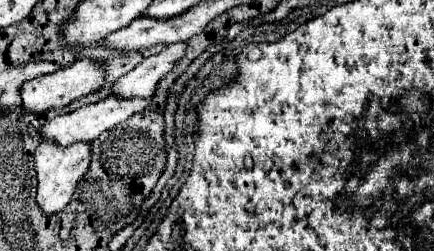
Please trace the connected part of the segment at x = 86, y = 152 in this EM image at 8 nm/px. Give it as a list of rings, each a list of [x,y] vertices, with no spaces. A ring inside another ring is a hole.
[[[49,139],[41,141],[41,145],[35,151],[35,169],[37,169],[37,179],[39,179],[37,203],[47,215],[59,213],[69,205],[79,179],[89,169],[89,163],[91,163],[91,143],[77,141],[67,147],[61,147],[61,145],[53,145],[53,141]]]

